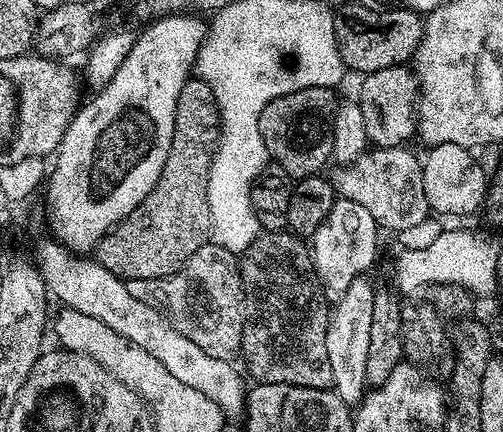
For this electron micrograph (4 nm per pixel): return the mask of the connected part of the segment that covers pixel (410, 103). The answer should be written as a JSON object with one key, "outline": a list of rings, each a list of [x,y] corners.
{"outline":[[[407,65],[385,67],[381,71],[373,71],[362,78],[357,100],[361,107],[361,116],[365,118],[365,135],[368,142],[377,149],[397,149],[408,144],[410,137],[417,133],[417,106],[419,103],[419,81]]]}

